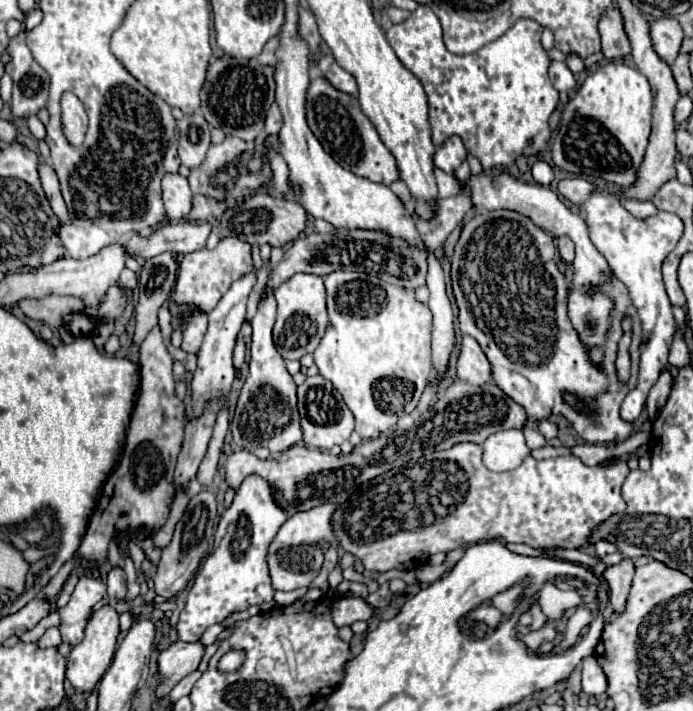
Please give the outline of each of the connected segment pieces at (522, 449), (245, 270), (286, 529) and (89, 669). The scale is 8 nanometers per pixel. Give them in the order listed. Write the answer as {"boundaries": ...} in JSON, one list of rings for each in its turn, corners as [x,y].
{"boundaries":[[[[521,430],[495,432],[483,442],[483,462],[495,472],[517,468],[529,452]]],[[[237,236],[223,238],[215,250],[199,250],[185,254],[183,262],[179,264],[177,284],[175,284],[175,302],[197,306],[203,312],[211,312],[221,296],[229,290],[229,286],[253,272],[253,258],[251,258],[251,244],[239,240]]],[[[321,504],[307,512],[293,514],[277,532],[269,546],[269,554],[279,552],[281,548],[299,546],[299,544],[315,544],[319,540],[333,540],[331,532],[331,512],[335,512],[335,504]]],[[[105,604],[91,616],[91,620],[85,626],[83,640],[71,648],[71,654],[67,658],[67,680],[77,692],[87,694],[95,690],[95,686],[103,678],[103,672],[107,672],[107,668],[111,666],[117,648],[117,638],[119,638],[119,614],[113,608],[113,604]]]]}

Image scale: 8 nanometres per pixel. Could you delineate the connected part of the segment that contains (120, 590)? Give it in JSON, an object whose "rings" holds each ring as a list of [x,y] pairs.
{"rings":[[[111,566],[109,574],[107,574],[107,596],[109,600],[125,600],[125,592],[127,592],[127,582],[125,582],[125,572],[121,566]]]}

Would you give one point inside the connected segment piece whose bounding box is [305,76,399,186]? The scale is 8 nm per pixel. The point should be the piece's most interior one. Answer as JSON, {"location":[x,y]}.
{"location":[336,119]}

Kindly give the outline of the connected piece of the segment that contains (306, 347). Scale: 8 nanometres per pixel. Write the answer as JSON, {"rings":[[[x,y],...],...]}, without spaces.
{"rings":[[[299,272],[277,288],[275,298],[277,298],[277,320],[273,326],[275,346],[283,358],[299,360],[303,354],[313,352],[317,348],[325,332],[325,326],[329,322],[327,308],[325,308],[323,278],[315,274]]]}

